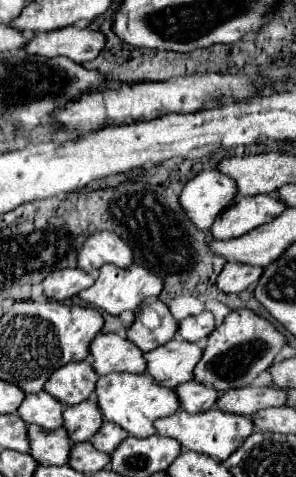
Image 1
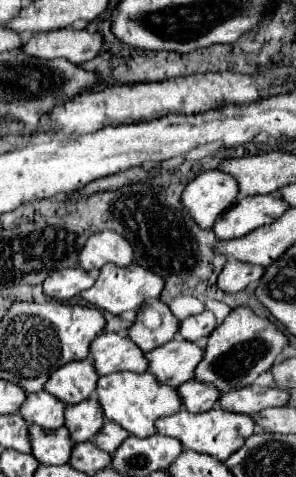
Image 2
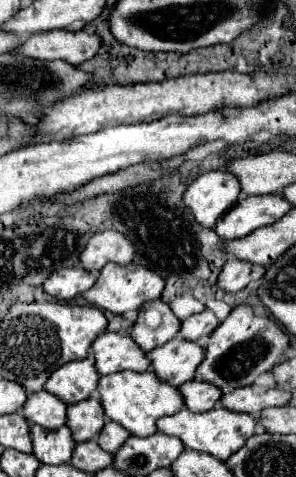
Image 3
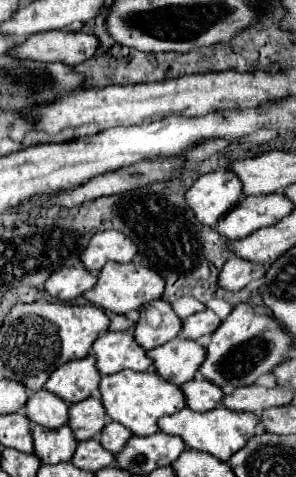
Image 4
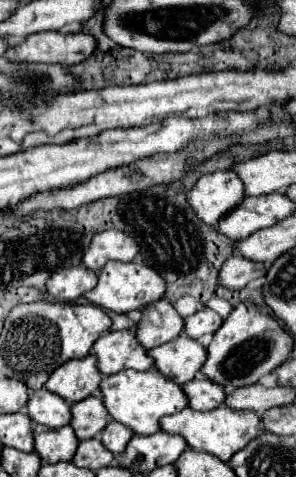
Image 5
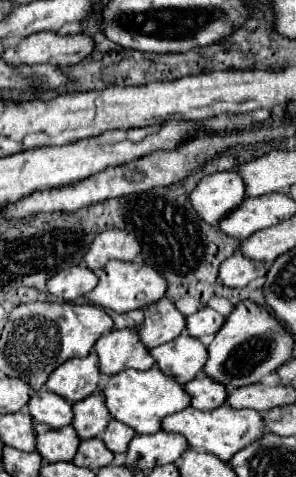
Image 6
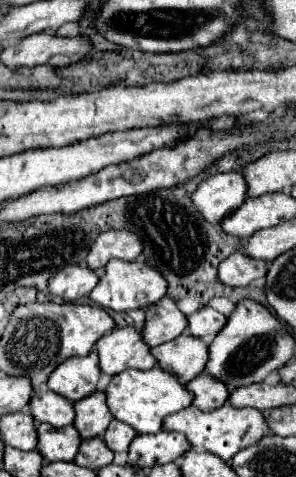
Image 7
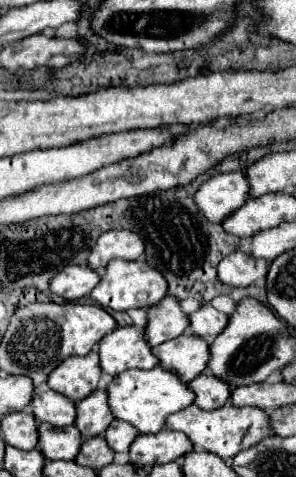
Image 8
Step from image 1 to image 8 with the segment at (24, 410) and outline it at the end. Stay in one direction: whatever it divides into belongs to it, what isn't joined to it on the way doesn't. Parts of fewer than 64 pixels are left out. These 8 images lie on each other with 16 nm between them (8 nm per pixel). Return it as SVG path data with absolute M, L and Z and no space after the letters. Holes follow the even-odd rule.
M50 388L34 392L30 406L38 422L50 422L52 426L58 426L58 428L74 424L76 408L72 400L68 400L66 396L60 396L58 392L52 392Z

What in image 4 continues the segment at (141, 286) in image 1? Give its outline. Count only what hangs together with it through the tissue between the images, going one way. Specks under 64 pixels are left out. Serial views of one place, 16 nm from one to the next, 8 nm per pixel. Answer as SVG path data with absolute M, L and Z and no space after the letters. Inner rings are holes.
M108 262L102 270L100 270L100 276L98 276L98 282L94 288L90 288L88 292L84 292L82 296L102 308L102 310L110 310L110 312L116 312L116 314L124 314L124 312L130 312L130 310L140 310L144 304L152 302L152 300L158 300L164 292L164 280L152 272L150 268L144 268L142 264L112 264Z

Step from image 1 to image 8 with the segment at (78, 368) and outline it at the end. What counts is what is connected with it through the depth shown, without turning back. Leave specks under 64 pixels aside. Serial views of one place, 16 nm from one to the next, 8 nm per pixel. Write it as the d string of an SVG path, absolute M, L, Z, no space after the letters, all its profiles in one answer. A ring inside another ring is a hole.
M94 348L88 356L70 356L60 366L56 366L48 376L48 386L54 392L80 402L96 390L100 374L102 370L98 364L98 352Z

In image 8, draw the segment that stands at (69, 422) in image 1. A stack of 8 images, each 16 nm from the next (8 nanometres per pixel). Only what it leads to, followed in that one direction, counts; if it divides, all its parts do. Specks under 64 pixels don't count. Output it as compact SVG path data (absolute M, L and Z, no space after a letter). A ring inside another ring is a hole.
M96 390L92 392L92 396L76 404L74 426L80 430L82 438L102 436L112 418L114 416L112 412L108 412L108 404L104 404L104 390Z

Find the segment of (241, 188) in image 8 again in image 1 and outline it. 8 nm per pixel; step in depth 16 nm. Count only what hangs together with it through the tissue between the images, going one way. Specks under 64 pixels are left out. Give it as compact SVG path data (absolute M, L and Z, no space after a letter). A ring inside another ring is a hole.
M202 170L180 192L180 206L200 230L210 230L216 216L236 198L236 184L218 170Z

